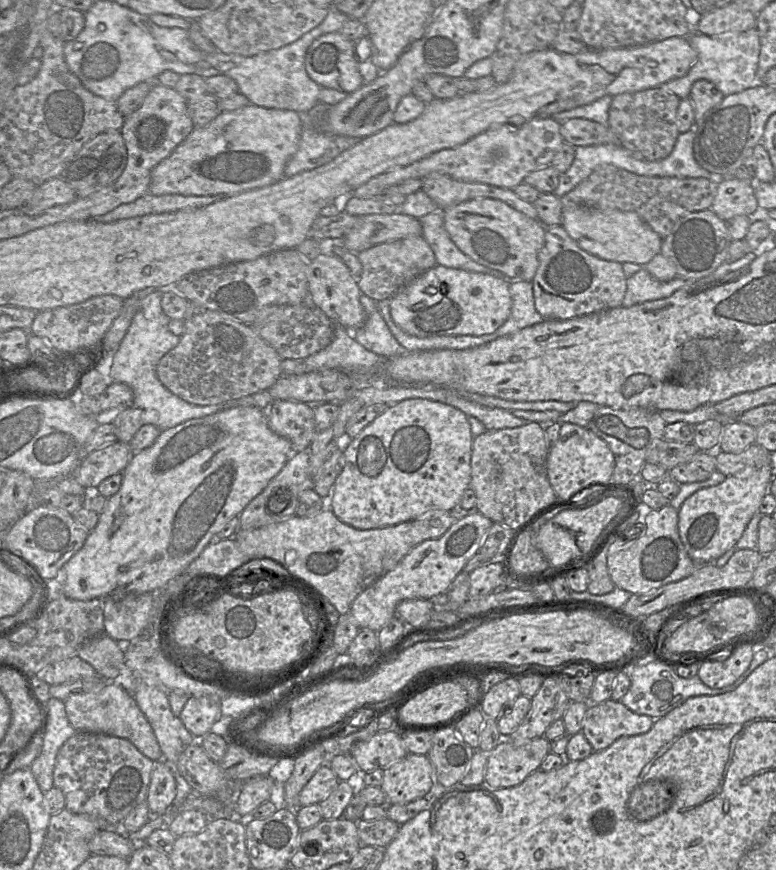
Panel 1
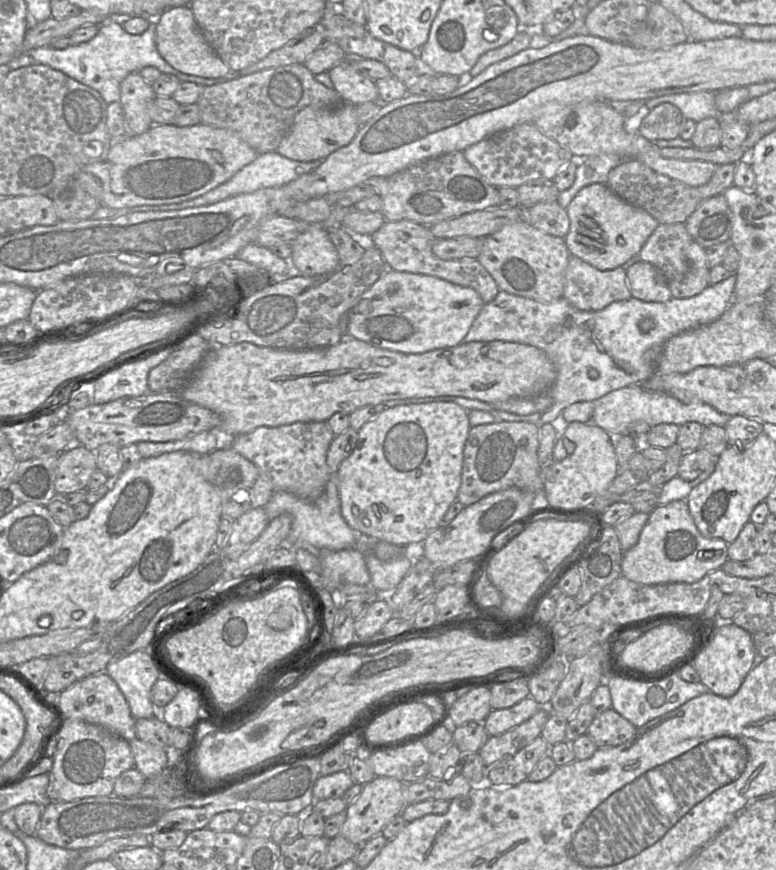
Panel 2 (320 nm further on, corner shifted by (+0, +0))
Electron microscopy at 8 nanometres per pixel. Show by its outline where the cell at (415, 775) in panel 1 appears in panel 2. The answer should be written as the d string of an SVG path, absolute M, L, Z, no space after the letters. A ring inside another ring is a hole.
M375 777L371 782L363 785L358 798L347 806L346 820L340 830L340 836L361 846L372 837L380 834L394 817L401 815L405 807L403 790L404 784L390 777Z

